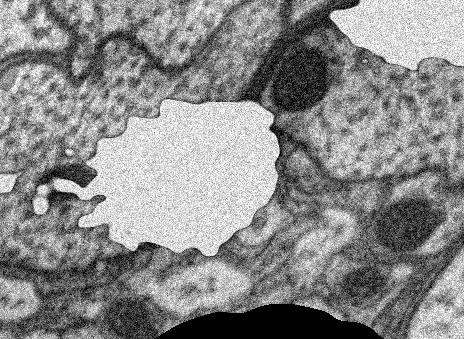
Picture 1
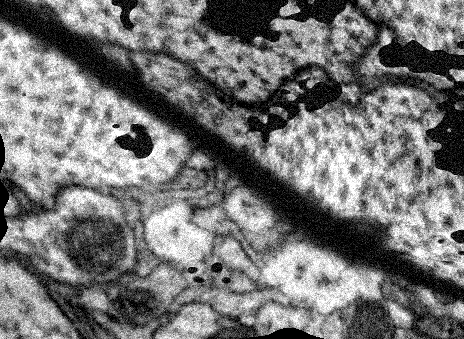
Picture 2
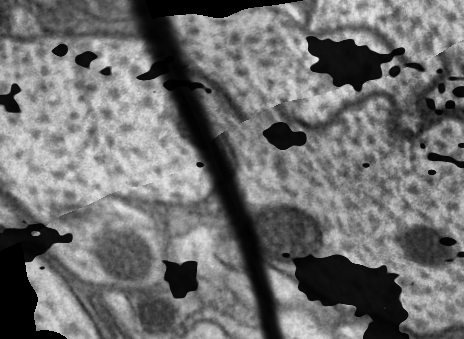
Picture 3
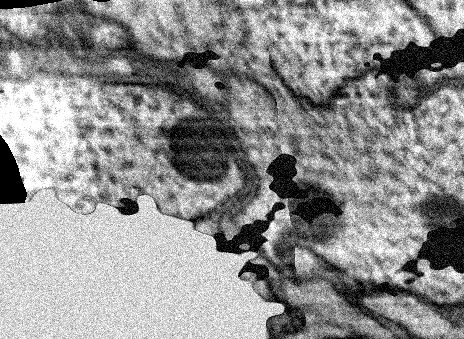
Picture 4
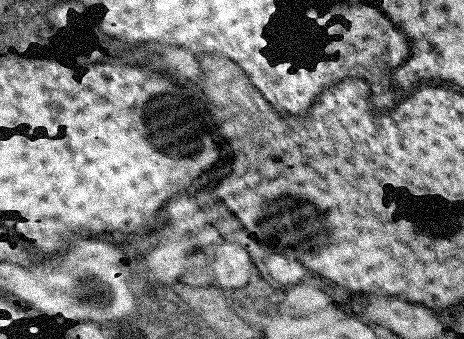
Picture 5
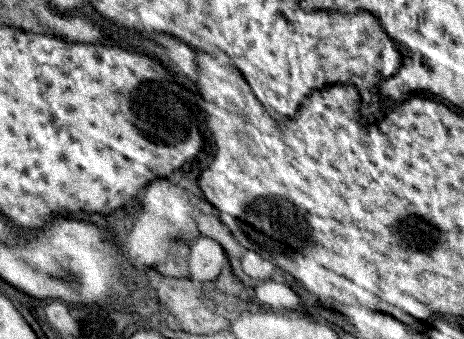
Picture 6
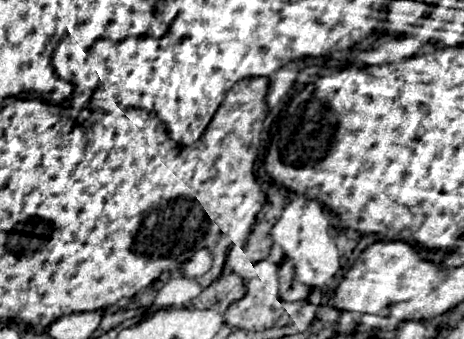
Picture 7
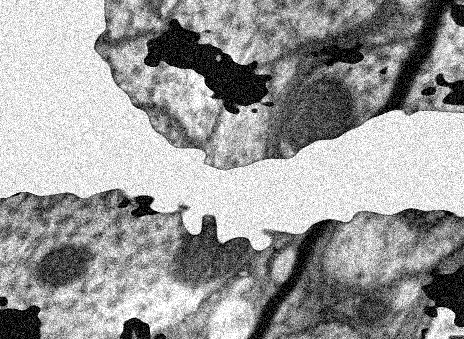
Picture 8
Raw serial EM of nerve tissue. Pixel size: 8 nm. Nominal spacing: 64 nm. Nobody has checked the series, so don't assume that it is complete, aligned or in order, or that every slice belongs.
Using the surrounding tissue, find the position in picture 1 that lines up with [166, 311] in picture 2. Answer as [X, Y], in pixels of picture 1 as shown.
[332, 294]

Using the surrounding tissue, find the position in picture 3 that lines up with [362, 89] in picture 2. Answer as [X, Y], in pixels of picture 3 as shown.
[426, 120]

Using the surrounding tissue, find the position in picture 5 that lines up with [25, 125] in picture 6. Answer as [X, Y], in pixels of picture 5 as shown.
[40, 151]

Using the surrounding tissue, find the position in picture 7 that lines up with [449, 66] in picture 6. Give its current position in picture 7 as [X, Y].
[1, 67]

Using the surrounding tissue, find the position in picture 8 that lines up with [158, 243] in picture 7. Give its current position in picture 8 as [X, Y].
[205, 263]

